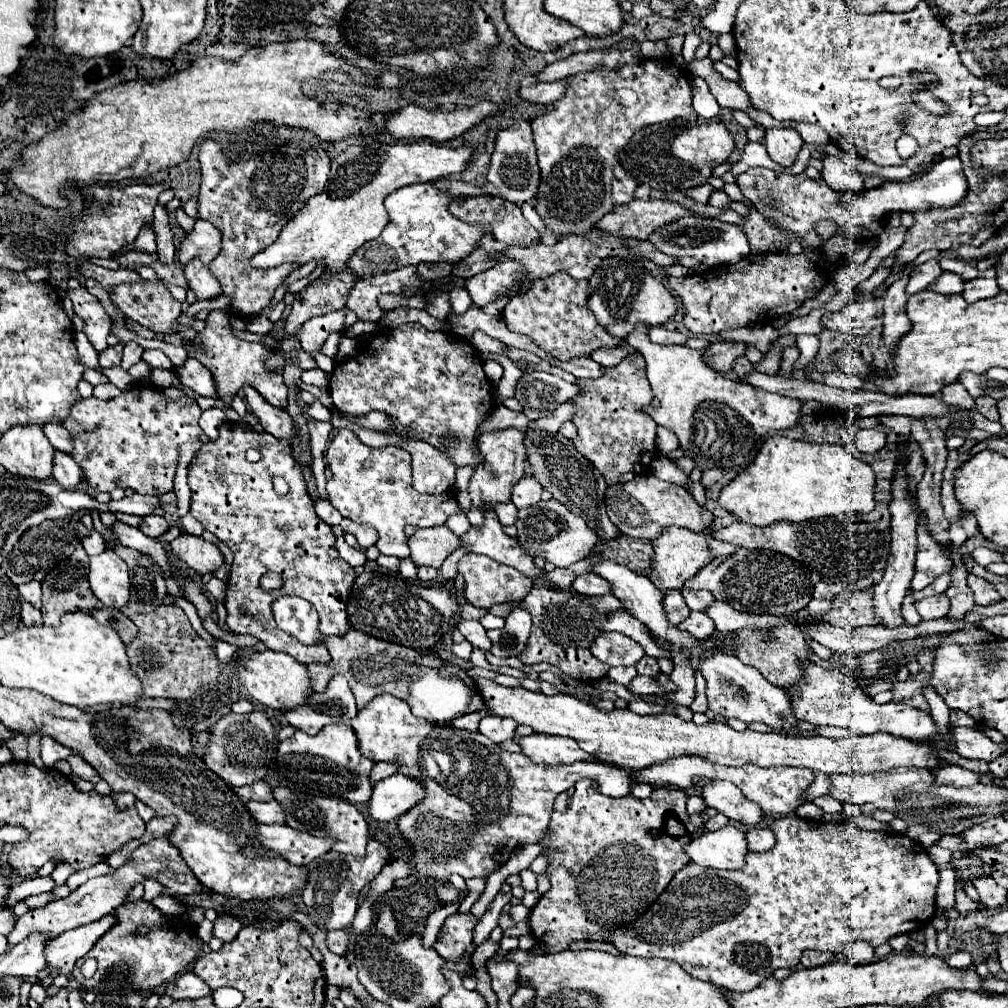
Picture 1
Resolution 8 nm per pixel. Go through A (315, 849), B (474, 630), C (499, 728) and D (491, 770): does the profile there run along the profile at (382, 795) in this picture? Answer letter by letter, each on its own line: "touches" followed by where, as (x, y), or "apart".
A: apart
B: apart
C: apart
D: touches (422, 789)

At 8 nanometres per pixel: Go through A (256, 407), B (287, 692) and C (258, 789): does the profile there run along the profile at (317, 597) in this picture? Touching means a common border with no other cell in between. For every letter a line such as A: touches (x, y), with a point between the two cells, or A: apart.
A: touches (276, 436)
B: touches (288, 654)
C: apart

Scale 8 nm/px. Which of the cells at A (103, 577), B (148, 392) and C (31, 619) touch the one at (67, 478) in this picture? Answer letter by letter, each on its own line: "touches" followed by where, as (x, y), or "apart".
A: apart
B: touches (78, 464)
C: apart

